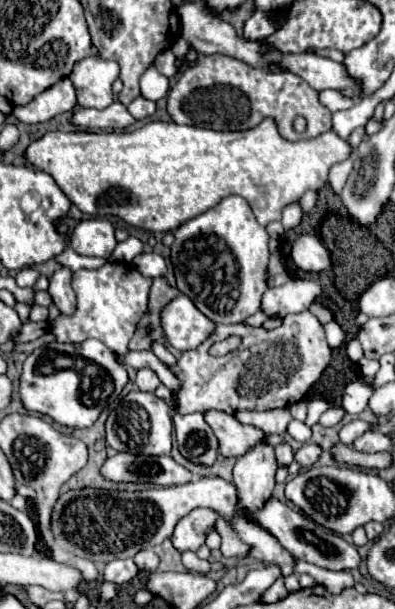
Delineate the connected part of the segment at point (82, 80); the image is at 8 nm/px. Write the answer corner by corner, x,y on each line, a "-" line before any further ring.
91,55
75,63
69,79
77,91
81,107
109,107
113,103
111,83
119,77
119,65
101,55

